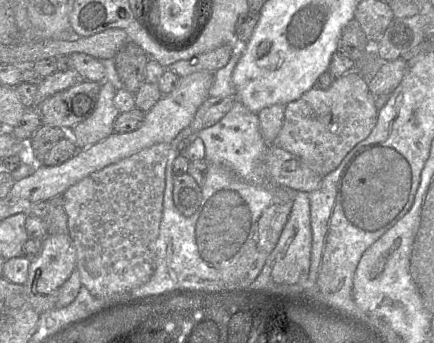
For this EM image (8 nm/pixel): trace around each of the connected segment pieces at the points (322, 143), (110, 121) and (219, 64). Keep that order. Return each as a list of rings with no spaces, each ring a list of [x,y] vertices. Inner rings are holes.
[[[353,70],[335,79],[328,89],[312,88],[298,100],[288,103],[282,129],[271,145],[294,154],[315,173],[325,177],[340,165],[359,142],[369,136],[377,117],[378,109],[367,79]]]
[[[109,81],[101,82],[94,112],[67,131],[78,149],[100,142],[114,132],[114,122],[119,114],[114,104],[115,92],[116,89]]]
[[[222,45],[190,59],[176,61],[166,69],[174,72],[179,77],[185,77],[200,71],[216,72],[229,62],[233,49],[231,45]]]

